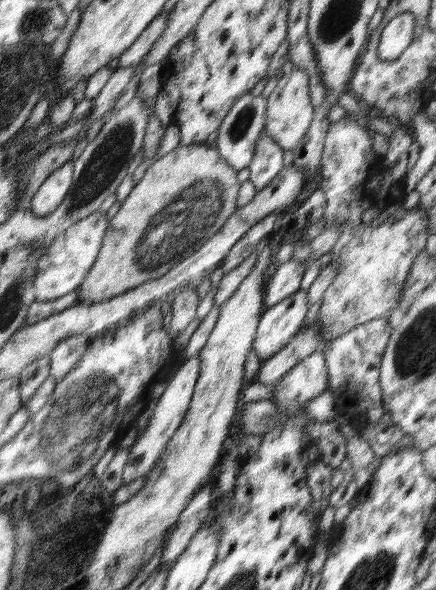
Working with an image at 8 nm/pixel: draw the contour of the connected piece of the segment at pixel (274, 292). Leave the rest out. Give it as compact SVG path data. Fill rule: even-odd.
M294 257L289 261L280 263L263 290L264 309L284 301L284 298L288 298L301 290L300 281L307 267L308 263Z

